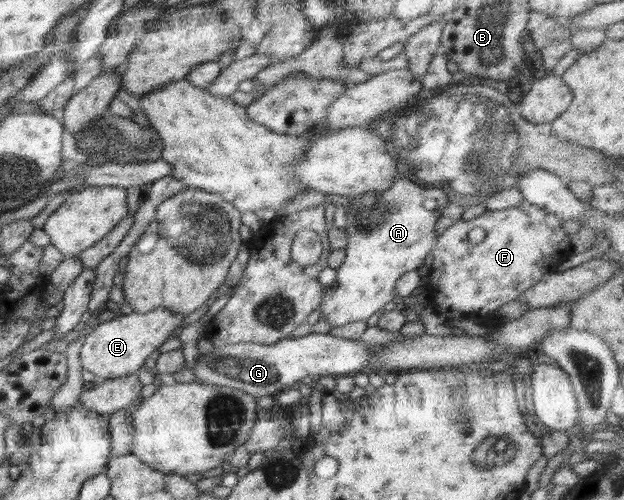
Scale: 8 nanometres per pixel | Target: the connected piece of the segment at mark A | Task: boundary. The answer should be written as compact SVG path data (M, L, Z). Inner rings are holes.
M405 177L397 178L389 189L381 195L361 195L353 200L352 209L346 209L347 235L346 259L336 270L337 285L324 286L321 308L322 316L333 326L343 326L353 321L365 321L376 311L379 311L389 301L402 302L401 297L396 294L397 281L408 272L418 270L427 253L432 250L436 241L435 224L441 218L443 210L449 205L449 199L442 188L422 187Z

